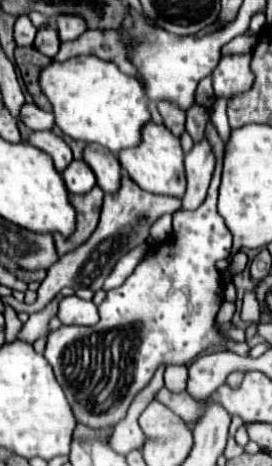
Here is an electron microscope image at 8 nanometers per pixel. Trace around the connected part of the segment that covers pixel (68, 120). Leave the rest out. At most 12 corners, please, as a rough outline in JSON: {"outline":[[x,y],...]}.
{"outline":[[94,55],[50,61],[64,135],[112,153],[150,119],[140,81]]}

